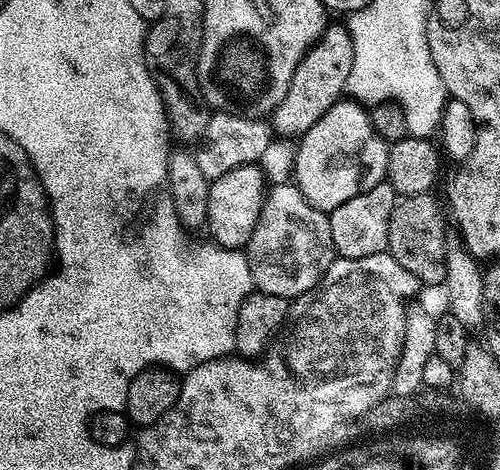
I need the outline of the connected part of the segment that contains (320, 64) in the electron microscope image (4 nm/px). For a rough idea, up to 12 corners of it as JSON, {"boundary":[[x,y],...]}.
{"boundary":[[326,24],[272,110],[278,138],[300,138],[345,93],[355,51]]}

